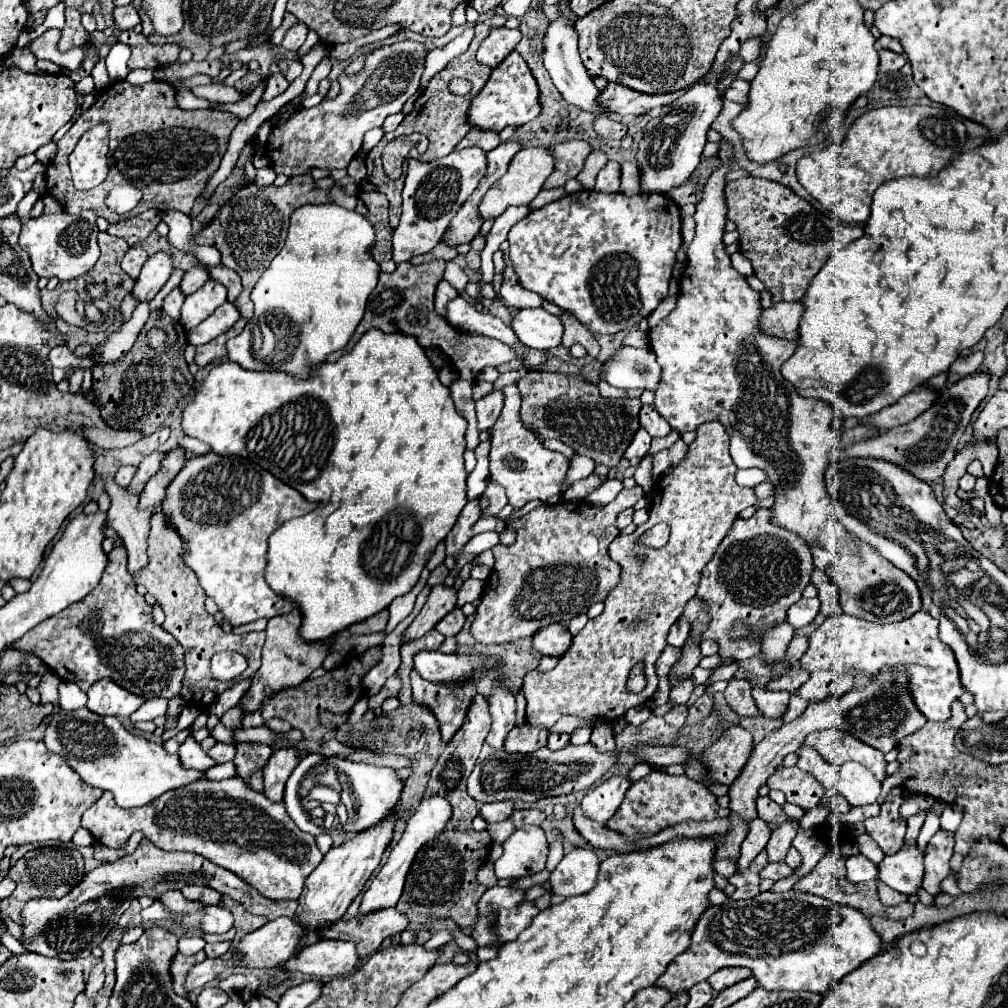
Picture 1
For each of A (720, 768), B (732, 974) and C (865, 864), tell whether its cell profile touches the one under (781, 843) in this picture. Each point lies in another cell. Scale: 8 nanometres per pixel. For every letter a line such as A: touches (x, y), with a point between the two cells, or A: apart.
A: apart
B: apart
C: apart

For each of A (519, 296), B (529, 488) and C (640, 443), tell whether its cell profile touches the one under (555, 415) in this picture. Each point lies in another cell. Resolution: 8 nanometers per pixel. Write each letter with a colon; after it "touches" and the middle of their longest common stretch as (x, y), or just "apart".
A: apart
B: touches (519, 409)
C: touches (631, 441)

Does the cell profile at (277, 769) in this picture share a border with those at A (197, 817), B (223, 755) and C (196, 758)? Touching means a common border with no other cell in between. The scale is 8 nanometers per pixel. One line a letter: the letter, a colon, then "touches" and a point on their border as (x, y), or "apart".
A: touches (269, 799)
B: apart
C: apart

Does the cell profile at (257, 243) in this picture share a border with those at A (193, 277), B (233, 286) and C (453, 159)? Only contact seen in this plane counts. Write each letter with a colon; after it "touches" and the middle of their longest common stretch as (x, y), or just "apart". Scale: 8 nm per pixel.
A: apart
B: touches (240, 280)
C: apart

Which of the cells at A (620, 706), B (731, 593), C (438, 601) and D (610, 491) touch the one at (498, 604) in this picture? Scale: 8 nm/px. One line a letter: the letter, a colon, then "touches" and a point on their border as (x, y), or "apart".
A: touches (615, 562)
B: apart
C: apart
D: touches (604, 504)

